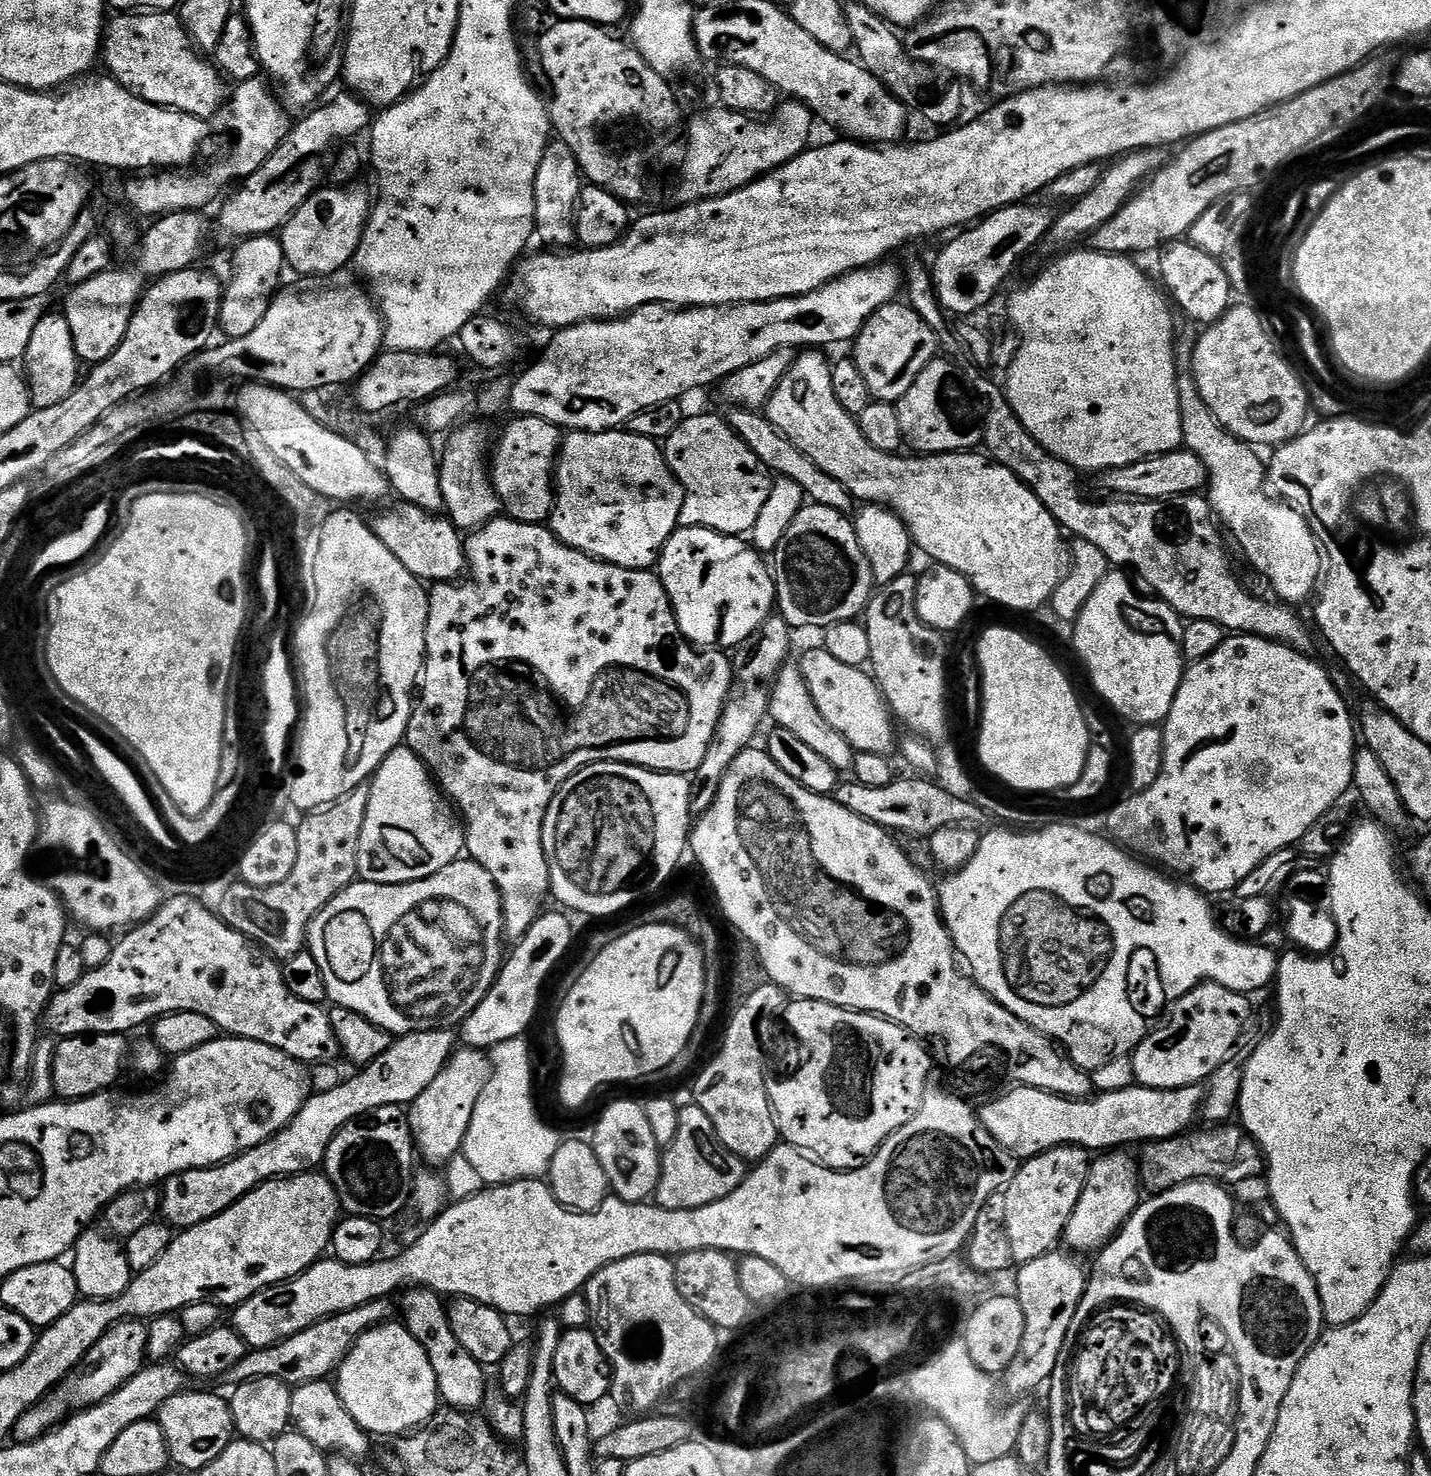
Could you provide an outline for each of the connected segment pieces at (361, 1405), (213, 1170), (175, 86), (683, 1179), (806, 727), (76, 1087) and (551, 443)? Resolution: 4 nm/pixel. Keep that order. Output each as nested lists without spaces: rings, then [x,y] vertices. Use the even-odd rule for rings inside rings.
[[[392,1323],[378,1324],[356,1339],[334,1380],[351,1423],[373,1437],[397,1438],[411,1433],[427,1424],[442,1404],[426,1350],[403,1323]]]
[[[439,1028],[425,1032],[409,1032],[406,1036],[393,1039],[386,1054],[382,1054],[378,1059],[363,1065],[357,1071],[360,1072],[357,1076],[352,1076],[349,1080],[348,1077],[341,1079],[340,1084],[334,1086],[332,1090],[309,1095],[295,1118],[282,1131],[274,1134],[266,1142],[248,1148],[245,1152],[239,1152],[232,1159],[223,1160],[221,1164],[215,1164],[209,1168],[191,1168],[163,1181],[159,1210],[163,1223],[176,1230],[193,1228],[218,1214],[222,1214],[230,1205],[243,1198],[247,1192],[254,1191],[258,1185],[265,1184],[268,1180],[296,1176],[299,1172],[311,1172],[319,1169],[324,1163],[326,1150],[338,1129],[346,1126],[346,1122],[356,1120],[359,1116],[378,1110],[382,1106],[412,1105],[418,1098],[418,1094],[422,1094],[422,1090],[426,1090],[426,1086],[430,1086],[430,1082],[434,1082],[434,1078],[438,1078],[438,1074],[442,1074],[442,1070],[452,1059],[457,1044],[458,1036],[455,1031]]]
[[[144,10],[139,14],[116,14],[113,20],[111,17],[107,21],[102,37],[102,64],[109,68],[105,69],[123,88],[151,104],[212,118],[224,107],[230,95],[230,88],[215,63],[208,61],[207,64],[203,59],[207,60],[198,54],[184,25],[180,23],[179,15],[171,11]]]
[[[695,1102],[685,1103],[678,1114],[678,1134],[674,1134],[674,1142],[663,1149],[660,1162],[660,1181],[654,1193],[655,1203],[666,1210],[690,1210],[698,1206],[710,1206],[710,1202],[718,1202],[726,1198],[734,1190],[738,1190],[740,1183],[744,1181],[746,1175],[745,1161],[740,1160],[714,1134],[714,1126],[706,1114]]]
[[[785,663],[777,674],[769,699],[768,716],[775,727],[790,730],[790,734],[795,734],[803,744],[810,746],[810,750],[815,750],[824,761],[830,762],[837,772],[844,774],[851,769],[857,751],[846,742],[846,738],[842,738],[842,734],[838,734],[838,730],[834,730],[834,726],[830,726],[830,722],[826,722],[826,718],[822,718],[818,706],[814,706],[814,698],[806,686],[806,678],[802,678],[799,663]]]
[[[98,1032],[91,1036],[69,1036],[61,1039],[52,1056],[52,1084],[61,1101],[81,1100],[109,1091],[112,1084],[126,1068],[126,1057],[130,1044],[123,1035],[111,1032]]]
[[[516,416],[513,421],[501,436],[499,433],[490,456],[492,485],[496,488],[507,519],[544,524],[551,517],[552,505],[556,503],[554,473],[560,454],[562,430],[558,425],[537,416]]]

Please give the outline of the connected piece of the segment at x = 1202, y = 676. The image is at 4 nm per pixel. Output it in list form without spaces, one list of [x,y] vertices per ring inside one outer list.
[[[1232,634],[1220,643],[1214,654],[1189,663],[1184,669],[1184,677],[1180,679],[1174,706],[1170,706],[1170,714],[1162,725],[1164,765],[1158,774],[1158,782],[1154,782],[1154,786],[1150,786],[1146,791],[1129,795],[1129,800],[1113,806],[1112,813],[1108,816],[1107,835],[1125,849],[1141,857],[1149,856],[1144,858],[1149,861],[1157,860],[1152,861],[1157,865],[1165,864],[1169,868],[1169,873],[1177,872],[1172,874],[1183,878],[1205,894],[1231,893],[1248,874],[1271,855],[1299,845],[1307,831],[1316,828],[1319,820],[1350,792],[1353,787],[1354,758],[1358,747],[1358,728],[1354,723],[1354,716],[1352,720],[1351,714],[1348,713],[1351,712],[1350,705],[1338,694],[1333,677],[1327,676],[1310,657],[1311,655],[1289,648],[1287,644],[1278,644],[1274,640],[1263,640],[1260,636],[1247,634]]]

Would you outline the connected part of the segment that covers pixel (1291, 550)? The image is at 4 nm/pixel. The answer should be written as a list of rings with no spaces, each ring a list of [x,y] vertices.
[[[1181,327],[1176,333],[1176,389],[1183,447],[1206,466],[1206,499],[1219,523],[1232,531],[1245,558],[1268,579],[1269,586],[1276,591],[1275,599],[1289,606],[1300,606],[1303,600],[1313,599],[1322,580],[1320,541],[1297,508],[1273,498],[1266,491],[1266,464],[1260,461],[1256,453],[1259,451],[1223,428],[1206,406],[1192,373],[1192,355],[1198,339],[1197,329],[1192,328]]]

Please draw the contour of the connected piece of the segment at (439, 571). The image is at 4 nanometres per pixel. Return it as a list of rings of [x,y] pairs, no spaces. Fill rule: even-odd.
[[[396,502],[393,508],[370,520],[370,527],[386,550],[390,550],[390,554],[394,554],[394,558],[398,558],[398,562],[422,582],[432,580],[436,584],[446,584],[459,581],[465,575],[464,540],[451,520],[443,515],[427,512],[413,504]]]

